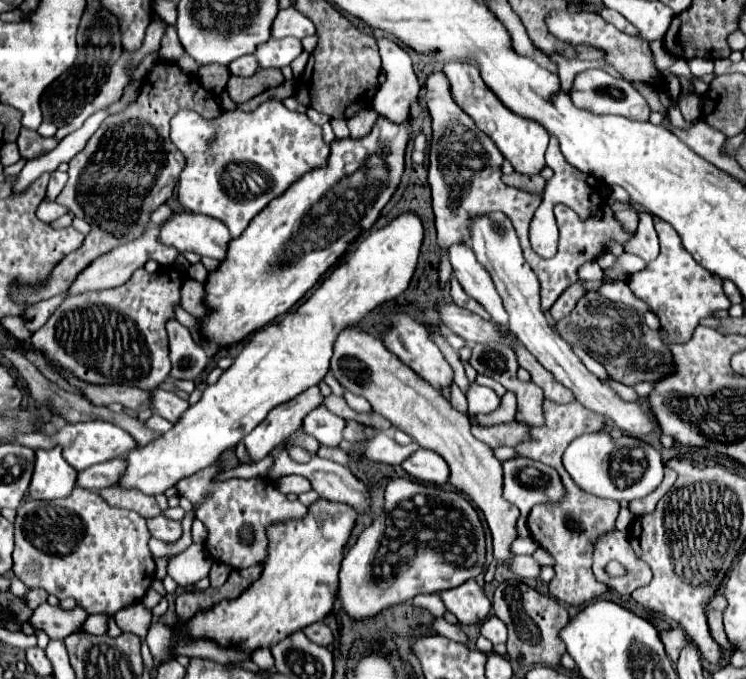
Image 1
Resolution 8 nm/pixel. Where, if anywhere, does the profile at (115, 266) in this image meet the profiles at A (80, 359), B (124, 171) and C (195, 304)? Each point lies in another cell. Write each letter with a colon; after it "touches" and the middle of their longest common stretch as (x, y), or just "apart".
A: touches (106, 288)
B: touches (105, 253)
C: apart

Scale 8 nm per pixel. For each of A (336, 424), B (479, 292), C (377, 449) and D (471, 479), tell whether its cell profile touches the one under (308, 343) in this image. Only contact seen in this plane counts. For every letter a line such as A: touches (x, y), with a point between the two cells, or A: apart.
A: apart
B: apart
C: apart
D: touches (333, 345)

